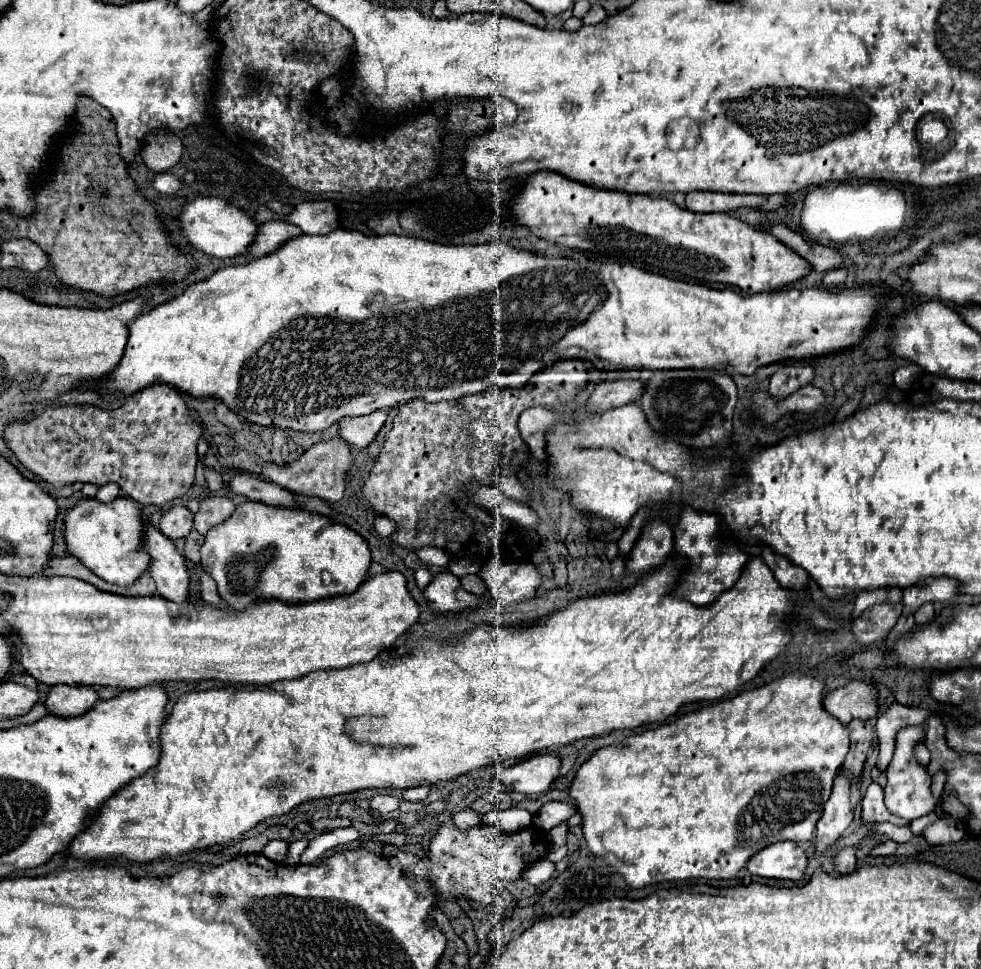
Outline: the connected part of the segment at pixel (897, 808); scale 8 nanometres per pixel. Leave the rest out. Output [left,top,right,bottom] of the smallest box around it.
[884,726,934,818]

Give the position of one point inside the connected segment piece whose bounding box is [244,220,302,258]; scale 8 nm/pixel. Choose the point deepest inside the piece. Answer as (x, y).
(272, 234)

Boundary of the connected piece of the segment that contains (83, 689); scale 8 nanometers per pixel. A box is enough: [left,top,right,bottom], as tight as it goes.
[48,684,100,716]

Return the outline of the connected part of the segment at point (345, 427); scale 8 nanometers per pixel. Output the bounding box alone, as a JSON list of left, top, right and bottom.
[338,410,386,450]

